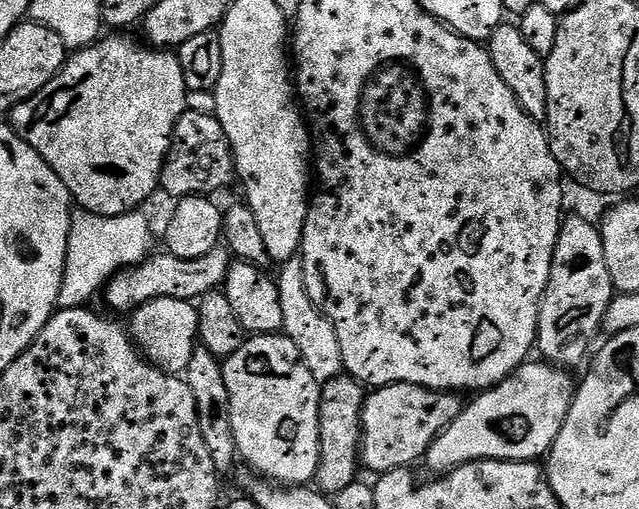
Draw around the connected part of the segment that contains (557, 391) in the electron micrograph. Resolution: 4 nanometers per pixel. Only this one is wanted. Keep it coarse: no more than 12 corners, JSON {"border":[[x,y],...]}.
{"border":[[522,363],[432,441],[435,473],[542,460],[577,383]]}

